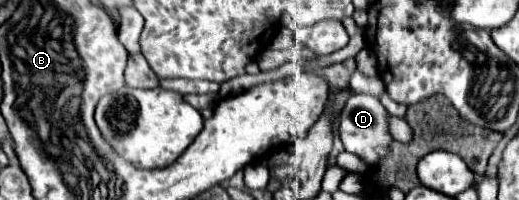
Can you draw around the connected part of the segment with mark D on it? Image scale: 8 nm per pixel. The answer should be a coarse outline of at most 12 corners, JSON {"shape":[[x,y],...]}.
{"shape":[[353,94],[339,116],[347,152],[369,166],[393,142],[389,112]]}

